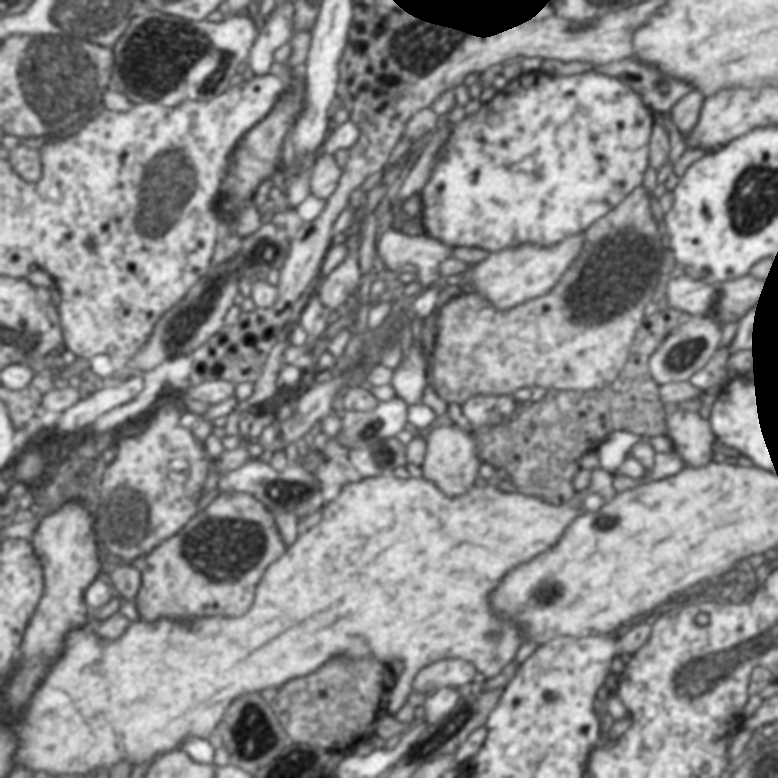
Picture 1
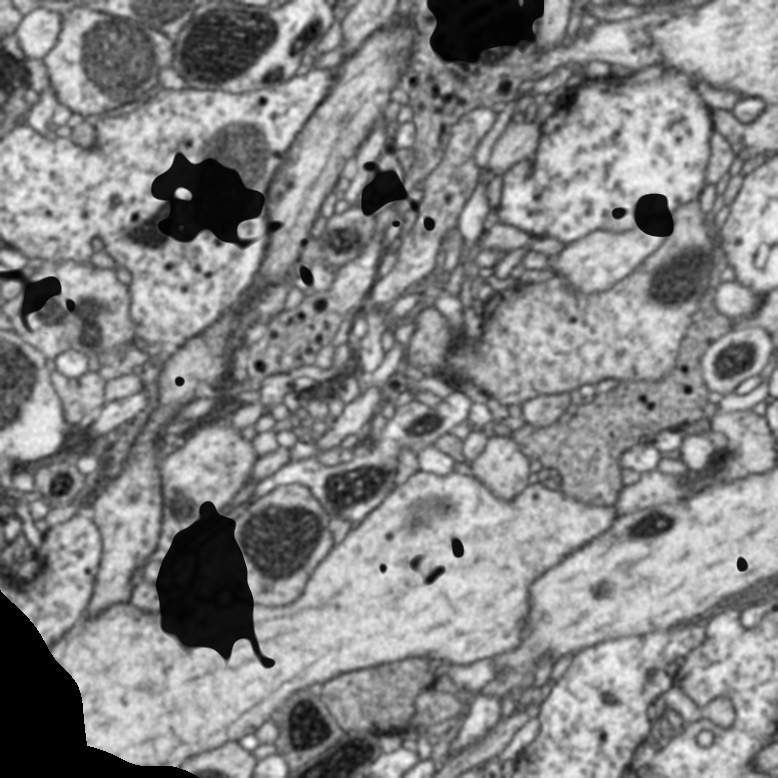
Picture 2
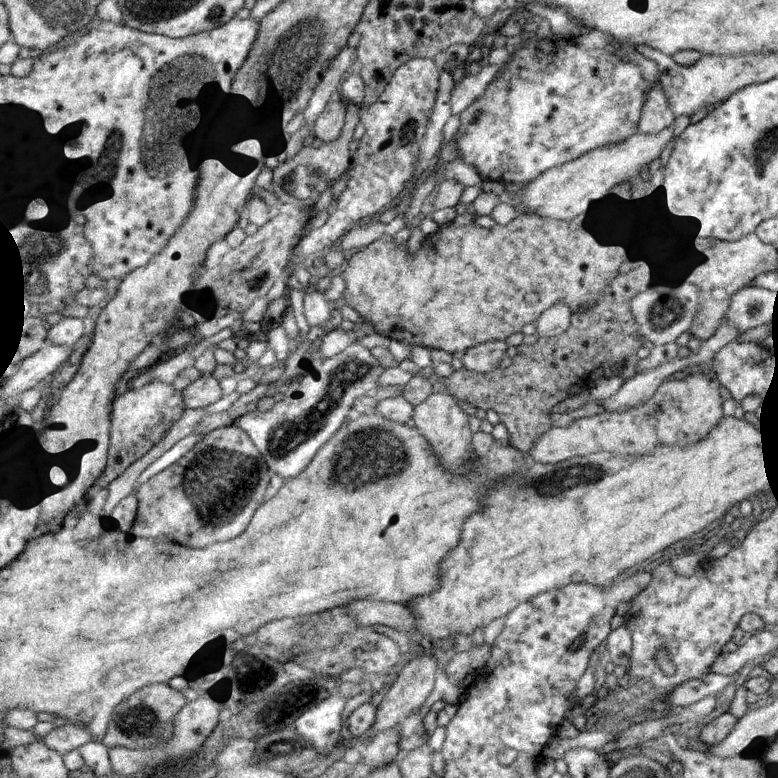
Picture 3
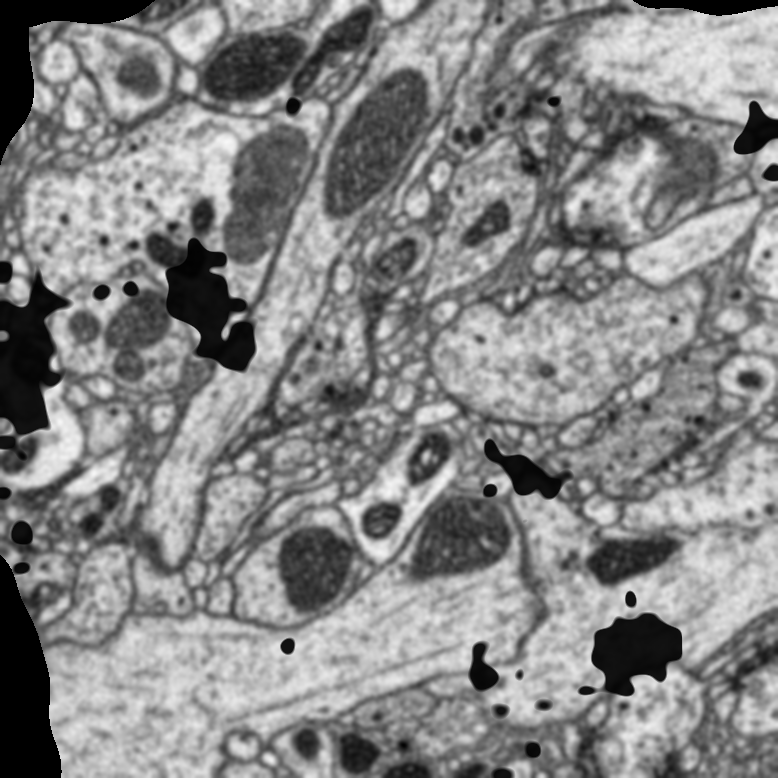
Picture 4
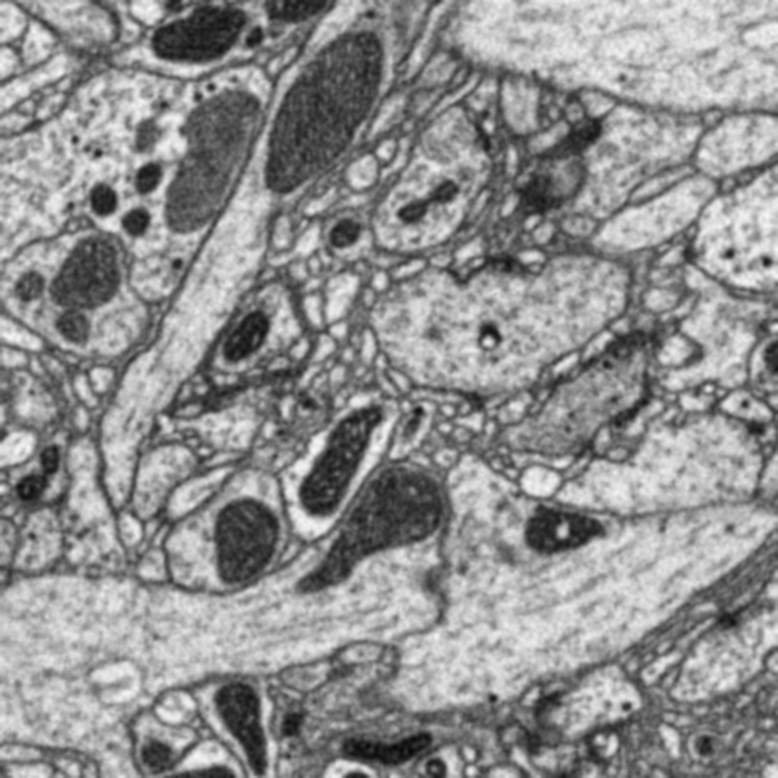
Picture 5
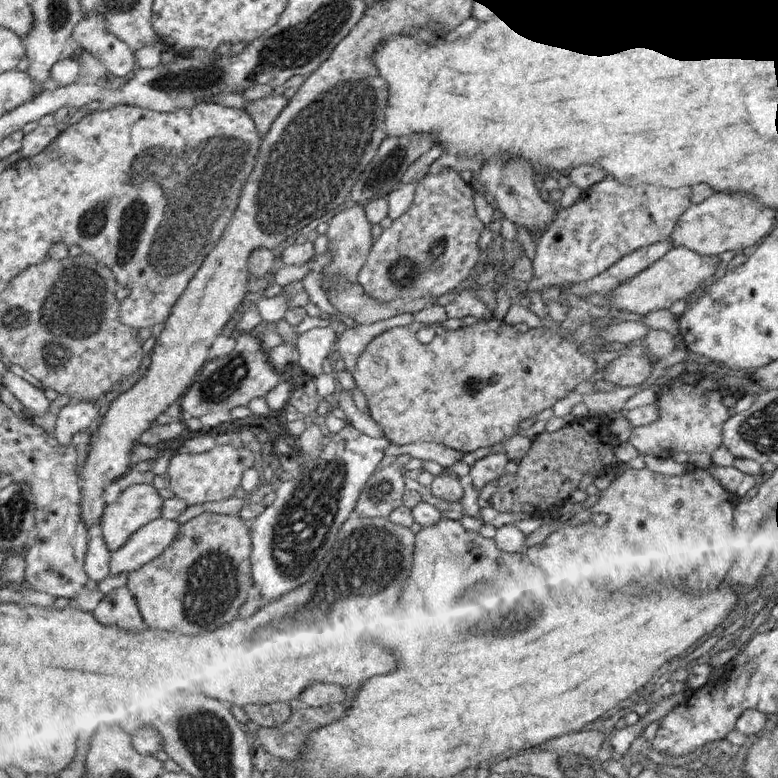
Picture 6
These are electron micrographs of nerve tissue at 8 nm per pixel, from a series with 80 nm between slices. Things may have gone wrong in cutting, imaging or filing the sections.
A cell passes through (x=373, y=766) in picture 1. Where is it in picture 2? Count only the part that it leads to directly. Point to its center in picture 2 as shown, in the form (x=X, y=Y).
(x=388, y=768)

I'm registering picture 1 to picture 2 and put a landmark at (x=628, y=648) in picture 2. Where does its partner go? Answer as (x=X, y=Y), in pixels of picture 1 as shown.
(x=575, y=651)

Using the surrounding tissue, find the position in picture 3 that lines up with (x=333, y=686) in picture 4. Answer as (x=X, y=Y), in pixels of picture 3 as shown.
(x=233, y=609)

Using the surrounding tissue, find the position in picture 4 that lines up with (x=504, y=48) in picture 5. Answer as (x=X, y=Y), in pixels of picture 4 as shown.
(x=551, y=76)

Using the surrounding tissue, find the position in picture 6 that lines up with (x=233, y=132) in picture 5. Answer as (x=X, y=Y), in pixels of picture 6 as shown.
(x=226, y=174)

